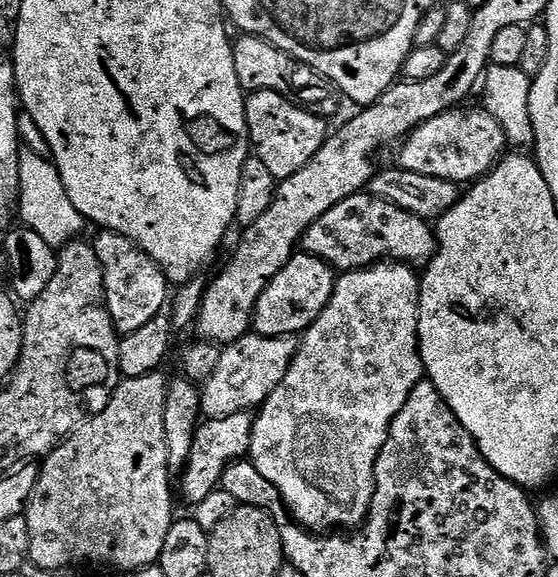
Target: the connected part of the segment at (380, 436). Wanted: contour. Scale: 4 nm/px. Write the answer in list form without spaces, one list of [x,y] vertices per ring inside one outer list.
[[[381,263],[370,265],[367,269],[353,269],[344,271],[336,278],[336,286],[330,295],[330,303],[318,315],[318,319],[309,329],[304,330],[299,342],[296,358],[290,363],[286,371],[286,379],[274,387],[274,391],[264,400],[255,414],[256,422],[252,428],[252,452],[250,460],[253,465],[278,487],[288,512],[296,518],[299,524],[309,531],[352,531],[363,526],[368,513],[372,510],[374,487],[376,486],[376,460],[382,447],[388,442],[388,432],[394,419],[406,407],[406,399],[410,399],[410,391],[425,380],[424,364],[420,358],[420,336],[418,323],[420,322],[420,277],[413,266],[403,263]]]

